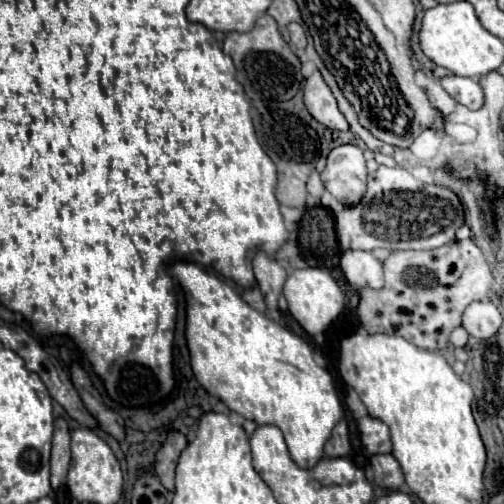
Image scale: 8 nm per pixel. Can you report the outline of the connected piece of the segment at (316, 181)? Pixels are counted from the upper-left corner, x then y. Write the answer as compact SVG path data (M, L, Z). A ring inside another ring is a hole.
M315 172L315 174L311 174L311 178L309 178L309 182L307 182L307 190L309 190L309 194L313 196L313 198L321 198L321 194L323 194L323 182L321 182L321 178L319 178L319 174Z

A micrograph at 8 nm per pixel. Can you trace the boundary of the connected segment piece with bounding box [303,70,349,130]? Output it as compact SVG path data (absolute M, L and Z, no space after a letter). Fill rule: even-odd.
M315 70L313 76L309 76L305 80L303 102L309 108L309 114L317 122L321 122L321 124L325 124L327 128L333 128L333 130L349 130L349 122L341 114L337 100L335 100L331 88L327 86L327 82L323 80L319 70Z

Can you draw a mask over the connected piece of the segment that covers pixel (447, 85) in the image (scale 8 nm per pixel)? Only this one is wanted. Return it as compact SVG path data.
M445 76L445 78L441 78L441 86L459 104L463 104L471 110L477 110L483 106L483 90L477 84L477 80L461 78L461 76Z

